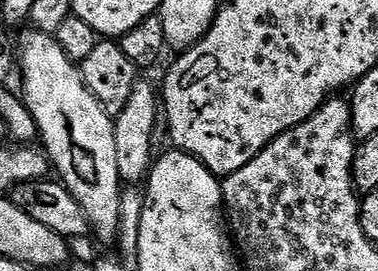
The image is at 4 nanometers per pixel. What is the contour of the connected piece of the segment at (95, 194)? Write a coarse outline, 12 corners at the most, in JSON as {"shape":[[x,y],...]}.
{"shape":[[20,32],[25,108],[52,170],[118,242],[114,116],[59,41]]}

